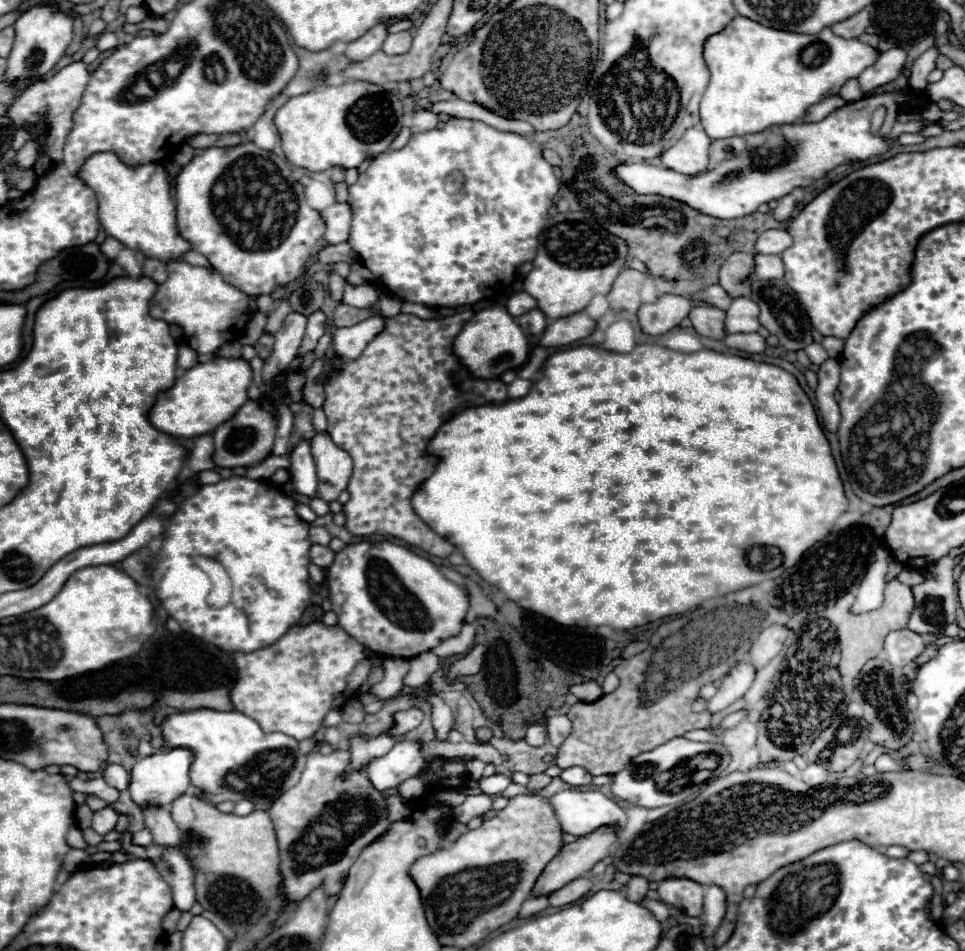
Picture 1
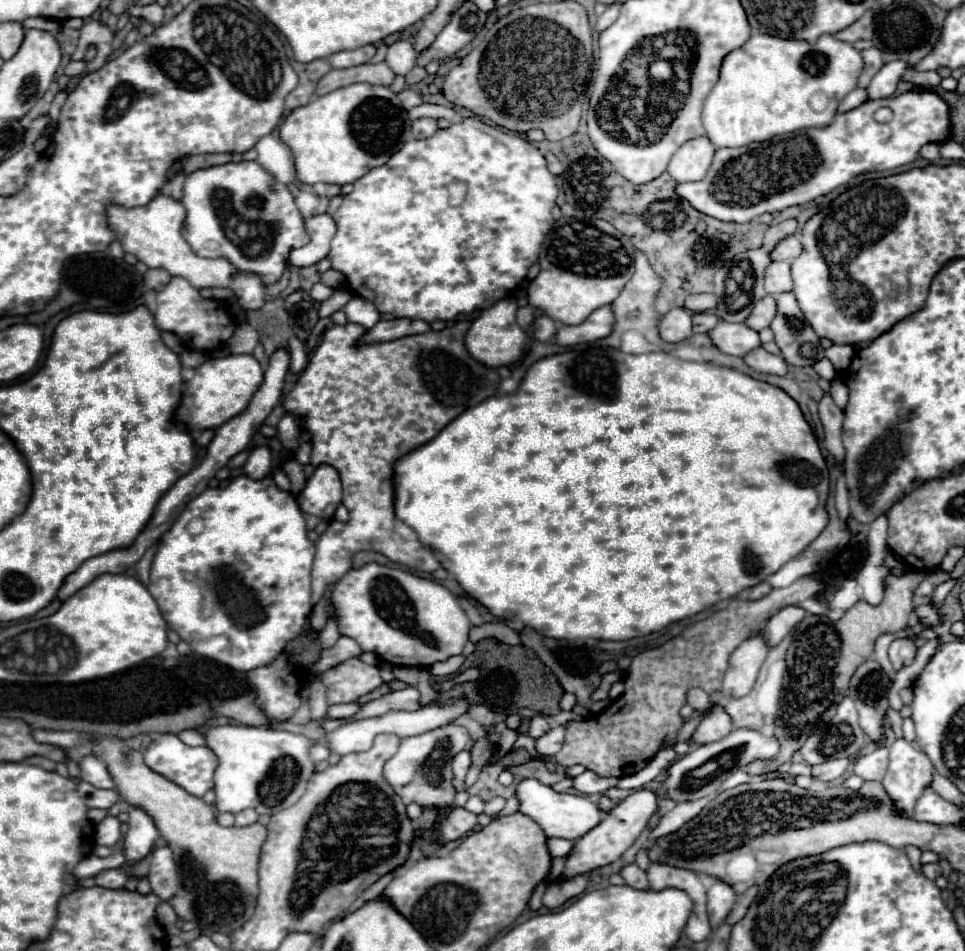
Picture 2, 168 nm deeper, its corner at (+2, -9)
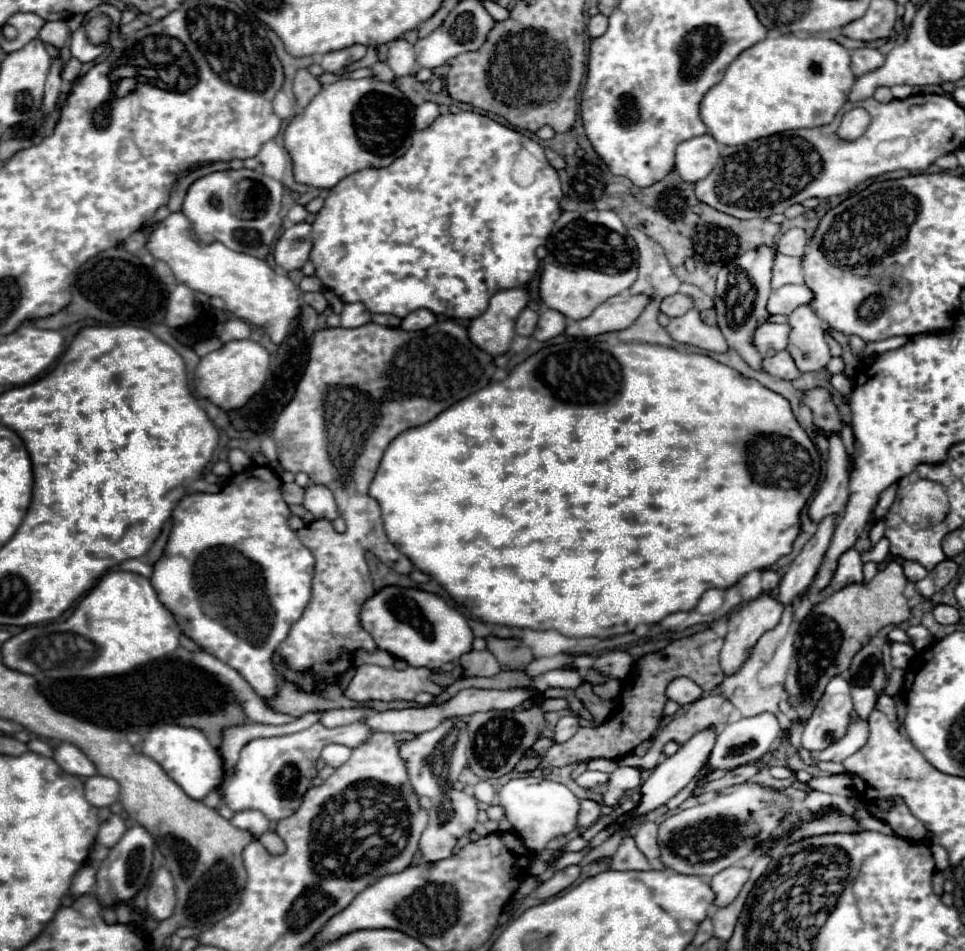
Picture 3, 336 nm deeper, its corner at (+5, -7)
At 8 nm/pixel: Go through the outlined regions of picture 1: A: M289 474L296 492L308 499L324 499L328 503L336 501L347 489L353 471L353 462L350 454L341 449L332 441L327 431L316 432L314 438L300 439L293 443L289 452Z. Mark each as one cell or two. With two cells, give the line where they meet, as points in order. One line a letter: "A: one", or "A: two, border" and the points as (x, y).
A: two, border (311, 440), (310, 451), (315, 462), (317, 496)

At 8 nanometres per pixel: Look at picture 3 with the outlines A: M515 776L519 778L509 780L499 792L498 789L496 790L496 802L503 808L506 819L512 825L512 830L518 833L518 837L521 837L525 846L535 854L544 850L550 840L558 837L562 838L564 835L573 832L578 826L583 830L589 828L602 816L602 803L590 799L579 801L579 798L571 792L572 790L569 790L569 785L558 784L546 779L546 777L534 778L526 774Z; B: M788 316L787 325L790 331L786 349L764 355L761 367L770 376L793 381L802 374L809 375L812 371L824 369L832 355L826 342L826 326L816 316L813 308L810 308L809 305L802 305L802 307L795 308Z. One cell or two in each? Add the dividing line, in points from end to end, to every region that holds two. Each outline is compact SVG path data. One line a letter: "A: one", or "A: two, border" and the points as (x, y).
A: two, border (580, 801), (580, 810), (576, 816), (576, 823), (578, 825)
B: two, border (786, 348), (794, 364), (802, 373)

